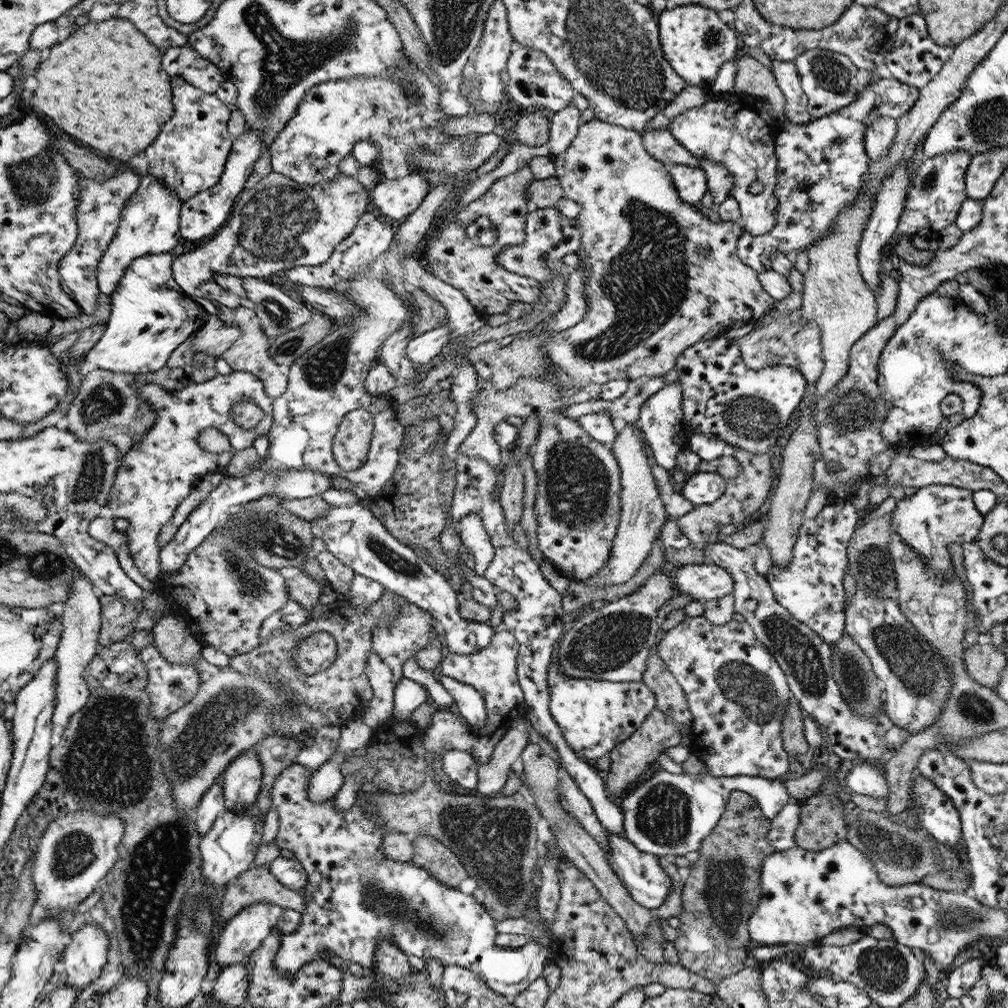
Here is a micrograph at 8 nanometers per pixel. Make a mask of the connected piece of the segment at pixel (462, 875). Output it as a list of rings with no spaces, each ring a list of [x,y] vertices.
[[[416,835],[411,838],[414,855],[409,864],[426,869],[436,880],[457,888],[469,876],[468,871],[454,852],[432,835]]]

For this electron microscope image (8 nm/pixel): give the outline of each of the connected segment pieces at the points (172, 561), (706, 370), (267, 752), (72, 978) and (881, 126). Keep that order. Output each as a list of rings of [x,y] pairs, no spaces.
[[[290,469],[278,471],[278,473],[266,473],[266,471],[260,472],[260,470],[256,470],[256,472],[250,472],[248,478],[246,476],[244,478],[235,478],[225,475],[220,484],[218,484],[218,488],[214,488],[202,500],[202,504],[188,516],[188,520],[184,524],[180,524],[176,536],[166,546],[160,548],[158,557],[160,568],[162,568],[165,576],[176,574],[184,566],[188,554],[196,546],[200,546],[218,525],[226,522],[230,513],[238,505],[242,506],[248,502],[252,502],[252,500],[256,500],[256,498],[260,498],[260,496],[268,496],[268,494],[278,494],[282,498],[290,500],[294,500],[294,498],[308,498],[309,496],[316,496],[316,494],[320,496],[331,487],[334,487],[332,475],[304,469]]]
[[[716,335],[700,341],[684,350],[675,361],[678,382],[682,388],[682,410],[687,428],[712,438],[720,438],[734,448],[744,448],[750,454],[766,454],[776,444],[782,430],[788,426],[790,416],[802,402],[807,382],[796,369],[775,365],[751,370],[742,359],[740,347],[735,339]]]
[[[272,735],[255,746],[259,762],[263,767],[263,788],[256,800],[259,815],[265,816],[272,806],[269,797],[270,786],[286,768],[295,763],[295,757],[306,744],[307,742],[300,739]]]
[[[88,920],[88,924],[74,933],[74,938],[65,950],[62,965],[62,970],[66,973],[65,986],[71,987],[78,994],[84,991],[93,980],[100,976],[103,965],[108,962],[108,948],[110,946],[108,934],[96,922]]]
[[[880,115],[870,121],[870,125],[864,133],[865,152],[871,161],[878,162],[888,151],[888,147],[894,143],[896,135],[897,119]]]

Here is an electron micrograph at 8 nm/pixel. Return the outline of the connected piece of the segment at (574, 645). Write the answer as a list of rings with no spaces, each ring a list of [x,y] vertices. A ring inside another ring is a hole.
[[[664,561],[658,571],[650,574],[644,584],[636,591],[606,602],[599,610],[588,609],[588,614],[581,617],[558,646],[558,668],[564,676],[570,678],[590,678],[608,680],[608,682],[643,681],[647,660],[661,637],[661,627],[655,622],[658,610],[664,602],[678,596],[672,574],[680,563]]]

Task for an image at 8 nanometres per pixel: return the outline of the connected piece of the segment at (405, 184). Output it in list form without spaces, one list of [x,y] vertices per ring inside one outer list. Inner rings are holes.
[[[412,171],[402,178],[372,181],[371,200],[376,203],[375,213],[402,222],[430,191],[428,177],[420,171]]]

